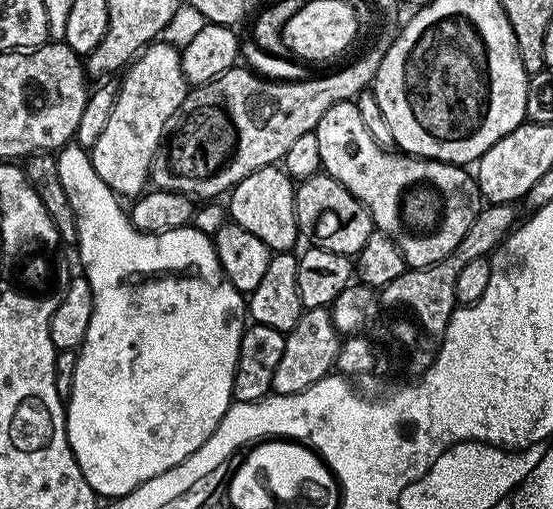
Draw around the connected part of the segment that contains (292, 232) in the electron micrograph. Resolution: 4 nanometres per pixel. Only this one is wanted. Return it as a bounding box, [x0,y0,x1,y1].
[229,165,300,251]

